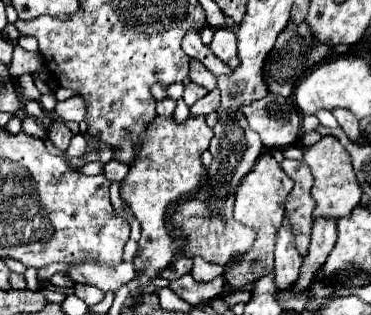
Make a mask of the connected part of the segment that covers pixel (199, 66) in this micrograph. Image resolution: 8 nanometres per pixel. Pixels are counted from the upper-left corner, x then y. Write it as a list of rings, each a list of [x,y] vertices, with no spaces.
[[[191,59],[191,67],[189,67],[189,79],[191,79],[193,83],[197,83],[197,85],[205,87],[207,91],[215,89],[215,83],[217,83],[215,75],[213,75],[213,73],[209,73],[209,71],[207,71],[207,67],[205,67],[203,63],[195,61],[195,59]]]

